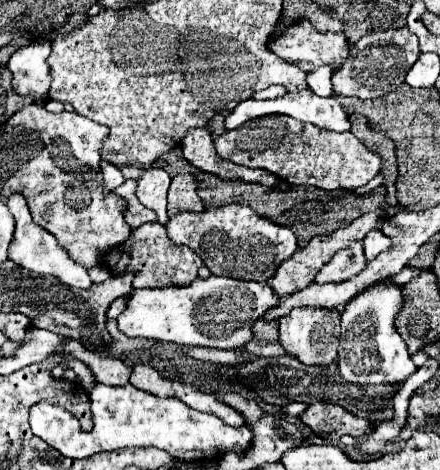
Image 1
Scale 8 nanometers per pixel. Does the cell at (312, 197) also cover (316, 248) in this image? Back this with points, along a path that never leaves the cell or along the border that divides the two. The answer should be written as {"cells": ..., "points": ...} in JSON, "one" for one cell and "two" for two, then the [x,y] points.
{"cells":"two","points":[[299,247],[304,247],[314,236],[328,235],[339,230],[341,227],[348,226],[356,218],[368,212]]}

